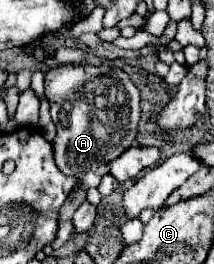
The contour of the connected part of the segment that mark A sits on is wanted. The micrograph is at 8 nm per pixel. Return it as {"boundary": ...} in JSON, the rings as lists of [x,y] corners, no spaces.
{"boundary":[[[60,65],[46,73],[46,97],[50,99],[50,113],[56,125],[58,137],[54,139],[54,157],[62,173],[80,179],[82,189],[98,187],[100,177],[108,173],[106,163],[122,155],[134,145],[140,121],[140,91],[128,73],[120,67],[110,65]]]}

